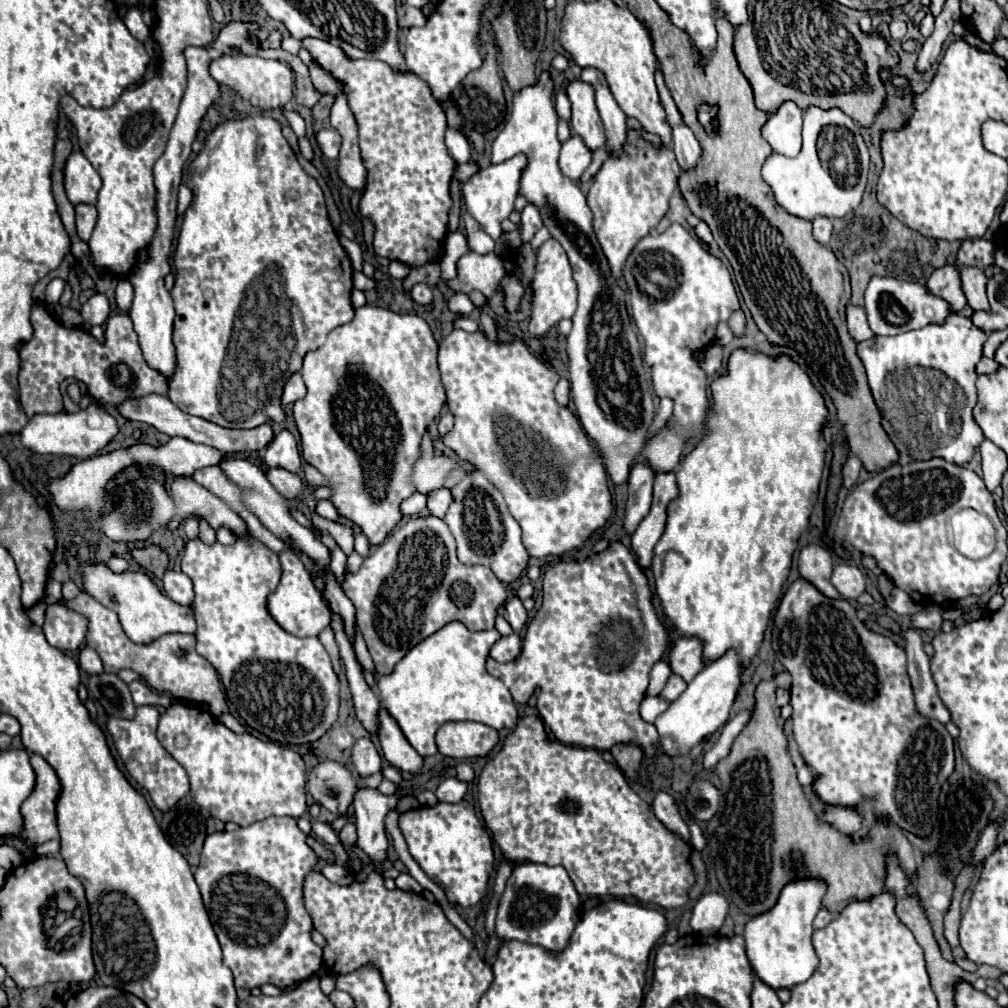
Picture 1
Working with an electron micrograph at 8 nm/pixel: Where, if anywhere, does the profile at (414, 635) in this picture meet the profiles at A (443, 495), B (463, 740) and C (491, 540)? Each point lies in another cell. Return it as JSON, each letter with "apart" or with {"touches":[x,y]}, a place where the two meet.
{"A":{"touches":[436,516]},"B":"apart","C":{"touches":[466,563]}}

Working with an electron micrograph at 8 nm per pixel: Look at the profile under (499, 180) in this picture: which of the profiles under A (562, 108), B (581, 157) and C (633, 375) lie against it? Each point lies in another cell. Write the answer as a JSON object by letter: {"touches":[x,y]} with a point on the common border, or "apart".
{"A":"apart","B":"apart","C":{"touches":[521,172]}}

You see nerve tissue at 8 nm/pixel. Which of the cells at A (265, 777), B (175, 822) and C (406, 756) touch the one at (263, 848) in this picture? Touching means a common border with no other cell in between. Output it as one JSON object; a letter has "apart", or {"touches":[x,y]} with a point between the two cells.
{"A":{"touches":[268,817]},"B":{"touches":[201,852]},"C":"apart"}

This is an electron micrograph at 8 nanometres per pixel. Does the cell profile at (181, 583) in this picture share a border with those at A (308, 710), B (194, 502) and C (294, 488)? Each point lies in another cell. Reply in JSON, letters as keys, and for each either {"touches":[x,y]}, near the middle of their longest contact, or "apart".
{"A":{"touches":[192,585]},"B":"apart","C":"apart"}

